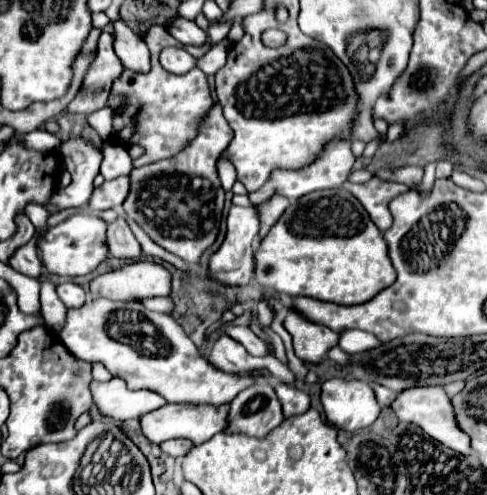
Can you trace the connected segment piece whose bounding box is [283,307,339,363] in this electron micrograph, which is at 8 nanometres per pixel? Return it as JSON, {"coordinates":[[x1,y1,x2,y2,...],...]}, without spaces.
{"coordinates":[[287,307,285,315,285,329,293,337,293,347,299,359,317,363,325,357,325,353,337,345,339,335,331,331,325,325,311,323,307,317,303,317,295,307]]}

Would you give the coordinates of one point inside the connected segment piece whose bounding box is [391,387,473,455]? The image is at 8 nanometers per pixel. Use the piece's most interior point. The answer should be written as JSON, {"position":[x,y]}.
{"position":[429,407]}

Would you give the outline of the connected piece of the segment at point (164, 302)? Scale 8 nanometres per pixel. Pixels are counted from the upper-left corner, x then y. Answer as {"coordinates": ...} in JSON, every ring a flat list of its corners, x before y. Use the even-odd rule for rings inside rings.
{"coordinates":[[149,297,142,299,141,303,147,308,155,309,155,311,171,311,173,309,173,301,169,297]]}

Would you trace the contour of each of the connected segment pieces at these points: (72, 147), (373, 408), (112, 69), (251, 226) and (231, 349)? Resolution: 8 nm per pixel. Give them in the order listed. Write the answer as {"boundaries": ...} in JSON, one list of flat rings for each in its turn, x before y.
{"boundaries":[[[71,137,69,141,61,143,59,153,73,181,69,187,55,191,53,199,47,205,49,213,85,205,93,193,93,179,99,173,99,165,103,161,101,149,93,145,93,141,83,137]],[[329,379,321,385,321,403,327,421,343,431,359,431,379,417,375,391,367,381]],[[103,31,93,65,89,67,81,93,67,107,69,113,93,113,107,107,113,81,123,73,121,59,113,51,113,35]],[[233,205,227,217,227,237,223,241,223,245,219,247,219,251,211,257,211,273,217,281,225,283,225,285,247,285,253,277,255,271,255,249,253,249,253,241,259,233,259,213,255,205,249,207,239,207]],[[221,335,207,355,207,361,225,373,241,373,241,371,253,371,253,369,267,369,271,375,283,383,293,383,295,375,289,371,287,365,277,361,273,355,255,357,245,351,245,347,237,341,233,341,229,335]]]}

